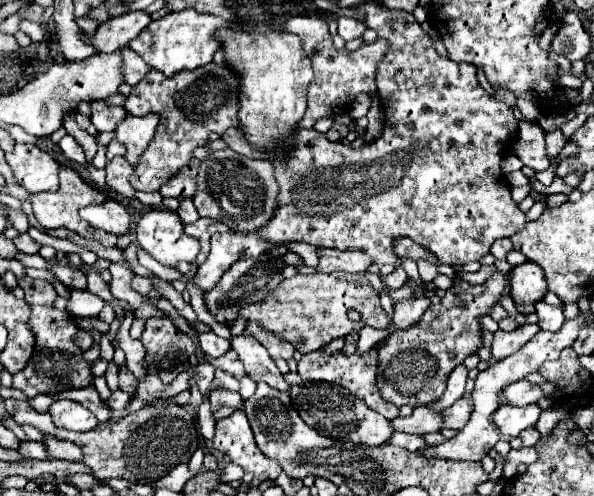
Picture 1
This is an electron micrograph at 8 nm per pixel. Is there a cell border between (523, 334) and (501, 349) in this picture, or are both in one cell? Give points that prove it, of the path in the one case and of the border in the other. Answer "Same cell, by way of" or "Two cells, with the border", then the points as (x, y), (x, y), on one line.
Same cell, by way of (503, 344)

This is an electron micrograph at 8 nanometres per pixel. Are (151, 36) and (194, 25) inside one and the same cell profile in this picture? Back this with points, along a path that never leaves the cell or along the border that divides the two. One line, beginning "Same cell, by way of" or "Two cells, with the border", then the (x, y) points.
Same cell, by way of (172, 37)

